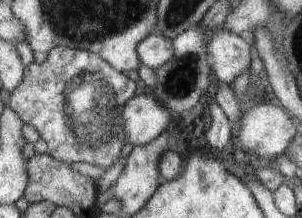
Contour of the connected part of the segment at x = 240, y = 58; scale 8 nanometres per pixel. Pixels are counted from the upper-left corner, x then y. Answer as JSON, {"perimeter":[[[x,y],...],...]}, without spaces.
{"perimeter":[[[223,26],[207,40],[207,62],[213,80],[231,86],[236,77],[251,66],[248,40]]]}

